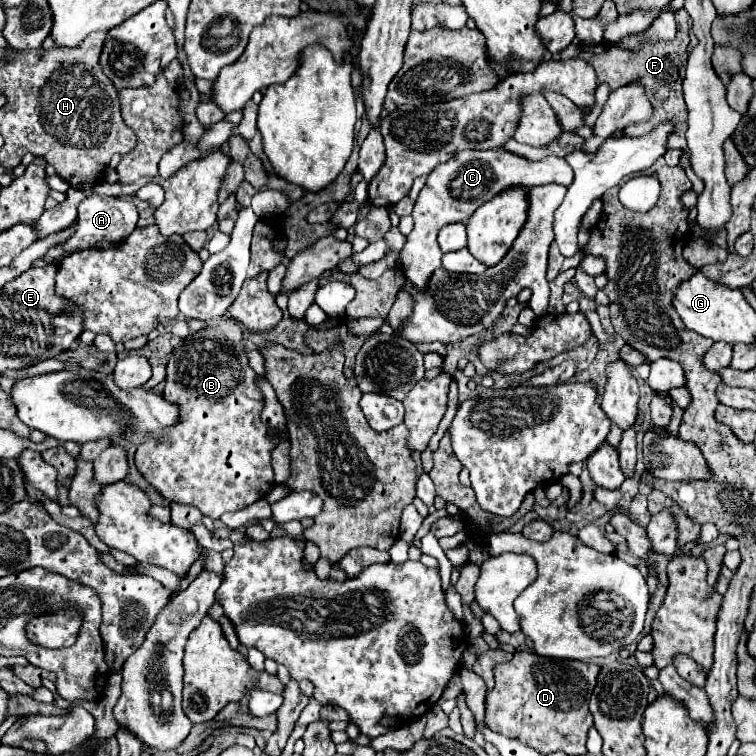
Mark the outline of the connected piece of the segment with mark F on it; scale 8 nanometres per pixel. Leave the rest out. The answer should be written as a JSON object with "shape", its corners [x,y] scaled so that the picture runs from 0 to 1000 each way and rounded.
{"shape":[[[898,11],[893,13],[893,29],[896,29],[896,48],[888,56],[851,56],[851,61],[840,63],[837,69],[824,66],[824,63],[811,63],[803,58],[755,58],[750,61],[742,71],[734,74],[734,79],[753,79],[753,77],[771,77],[776,85],[787,90],[790,98],[790,114],[792,111],[806,111],[806,119],[816,119],[819,114],[829,114],[835,108],[845,108],[856,119],[856,130],[861,130],[861,138],[869,143],[861,159],[829,167],[827,177],[829,180],[848,180],[856,177],[866,169],[866,164],[893,156],[896,153],[896,167],[893,177],[882,185],[882,196],[901,196],[909,198],[906,188],[906,175],[909,175],[909,146],[906,146],[906,132],[903,132],[903,98],[909,87],[909,58],[911,58],[911,45],[909,45],[909,24],[911,19]]]}

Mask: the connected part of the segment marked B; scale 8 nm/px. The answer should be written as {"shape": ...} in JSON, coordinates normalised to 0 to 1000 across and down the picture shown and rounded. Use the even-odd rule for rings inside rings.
{"shape":[[[295,421],[295,423],[284,423],[284,426],[276,426],[269,437],[263,439],[255,439],[250,442],[247,447],[242,447],[229,463],[226,463],[226,471],[224,471],[224,479],[221,479],[221,497],[218,497],[218,513],[216,513],[216,526],[221,526],[221,532],[229,532],[237,537],[237,558],[226,566],[221,566],[221,574],[226,577],[226,587],[218,590],[213,587],[213,582],[205,582],[205,579],[197,579],[192,582],[189,587],[184,587],[181,598],[179,598],[179,614],[184,619],[184,624],[192,630],[192,635],[208,646],[218,659],[224,661],[234,661],[234,664],[250,664],[255,669],[261,669],[269,680],[279,683],[279,685],[290,685],[298,675],[303,677],[311,677],[311,675],[319,675],[319,672],[327,672],[329,667],[351,659],[356,653],[356,648],[361,646],[361,619],[358,619],[358,598],[361,593],[366,590],[364,587],[364,579],[358,577],[356,566],[345,558],[345,542],[348,542],[348,519],[343,516],[340,511],[340,495],[335,492],[335,487],[329,484],[329,476],[327,476],[327,468],[321,466],[321,434],[308,423],[308,421]]]}

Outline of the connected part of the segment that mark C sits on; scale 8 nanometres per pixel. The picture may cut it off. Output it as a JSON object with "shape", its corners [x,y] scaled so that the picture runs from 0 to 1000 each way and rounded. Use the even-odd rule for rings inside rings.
{"shape":[[[612,198],[612,204],[602,204],[586,220],[578,220],[570,230],[546,275],[549,299],[538,312],[538,320],[528,336],[530,354],[538,370],[546,373],[552,384],[562,384],[570,362],[583,352],[583,328],[578,323],[578,307],[583,299],[597,294],[618,294],[618,288],[655,257],[673,251],[676,246],[700,249],[705,243],[755,243],[755,222],[745,209],[718,209],[710,214],[700,214],[689,206],[681,206],[671,198]]]}

